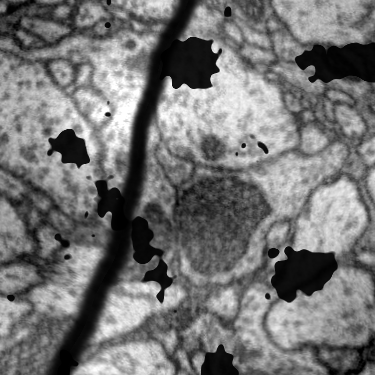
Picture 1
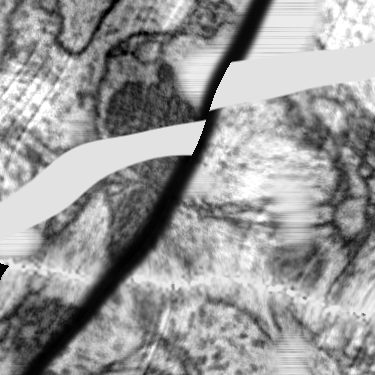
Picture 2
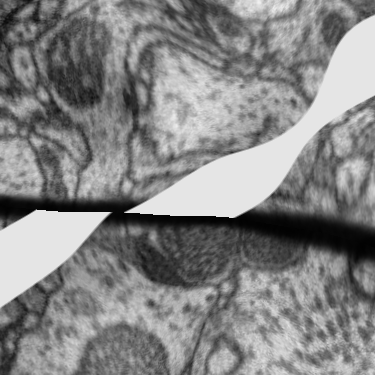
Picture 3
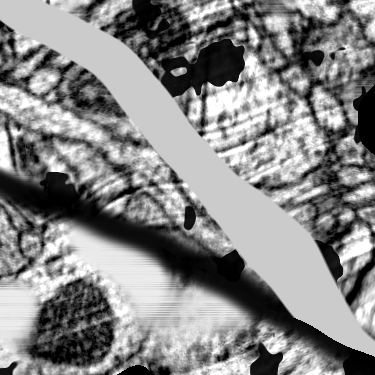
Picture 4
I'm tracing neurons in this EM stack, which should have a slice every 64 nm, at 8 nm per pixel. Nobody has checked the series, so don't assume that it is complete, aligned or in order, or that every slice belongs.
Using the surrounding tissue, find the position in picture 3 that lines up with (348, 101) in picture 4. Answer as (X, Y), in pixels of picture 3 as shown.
(323, 54)

